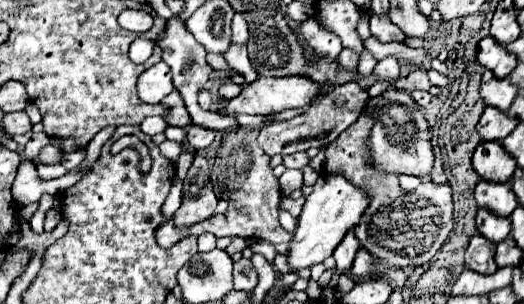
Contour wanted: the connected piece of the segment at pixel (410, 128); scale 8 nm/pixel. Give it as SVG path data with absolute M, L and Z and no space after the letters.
M389 88L383 94L369 98L363 114L375 118L377 122L371 128L367 150L369 150L369 164L377 172L391 172L391 174L415 174L415 176L429 176L433 166L433 152L429 142L429 124L421 112L421 106L415 104L409 92Z

